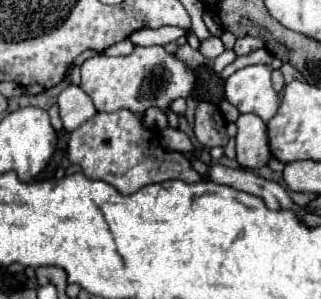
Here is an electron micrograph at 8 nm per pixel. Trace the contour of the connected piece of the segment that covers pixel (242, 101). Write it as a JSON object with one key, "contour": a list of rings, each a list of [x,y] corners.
{"contour":[[[250,65],[225,80],[224,96],[240,113],[254,113],[262,121],[278,111],[278,93],[270,83],[268,65]]]}

